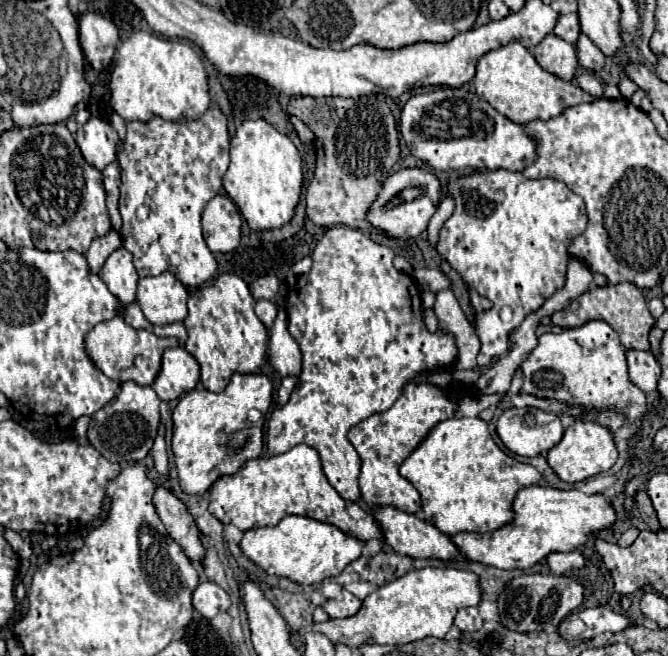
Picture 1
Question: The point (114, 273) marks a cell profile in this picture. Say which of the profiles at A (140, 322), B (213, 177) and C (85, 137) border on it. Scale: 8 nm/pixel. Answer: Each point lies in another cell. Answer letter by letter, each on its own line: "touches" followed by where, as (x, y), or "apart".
A: touches (126, 307)
B: touches (132, 260)
C: apart

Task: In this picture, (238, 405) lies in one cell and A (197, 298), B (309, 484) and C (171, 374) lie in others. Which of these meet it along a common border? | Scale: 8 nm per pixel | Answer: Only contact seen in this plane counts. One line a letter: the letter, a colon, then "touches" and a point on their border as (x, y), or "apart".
A: touches (229, 381)
B: touches (234, 472)
C: touches (188, 392)

